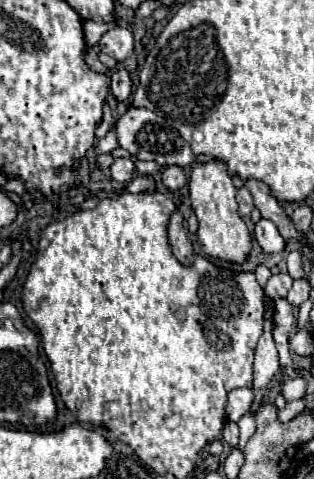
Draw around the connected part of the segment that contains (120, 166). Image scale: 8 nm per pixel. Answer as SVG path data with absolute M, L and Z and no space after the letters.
M117 158L111 164L111 178L121 184L131 182L133 174L135 174L135 166L133 166L133 160L129 160L129 158Z

